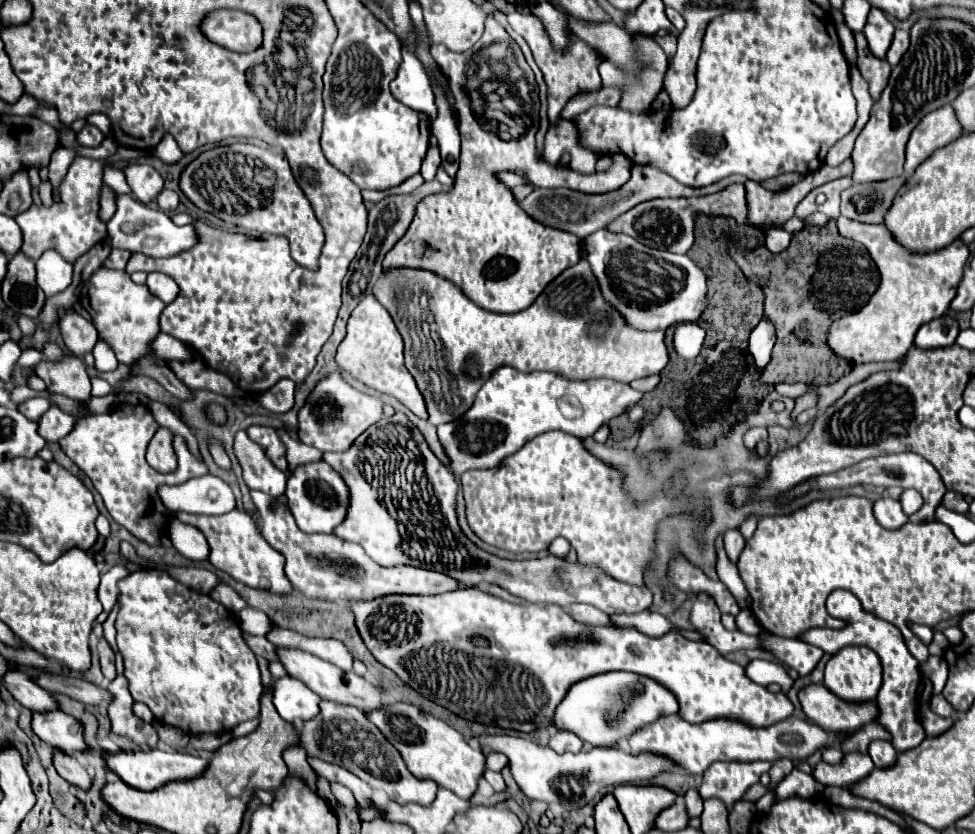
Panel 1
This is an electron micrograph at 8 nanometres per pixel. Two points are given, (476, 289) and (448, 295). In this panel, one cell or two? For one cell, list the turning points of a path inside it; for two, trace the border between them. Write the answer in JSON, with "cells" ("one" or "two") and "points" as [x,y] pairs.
{"cells":"two","points":[[402,267],[425,270],[429,273],[434,273],[437,277],[445,278],[454,286],[457,286],[476,306],[496,314],[518,313],[528,308]]}

